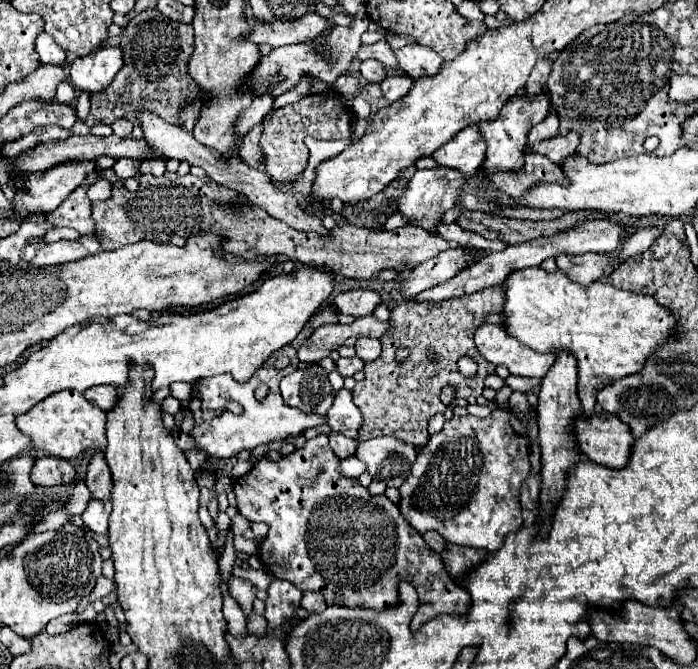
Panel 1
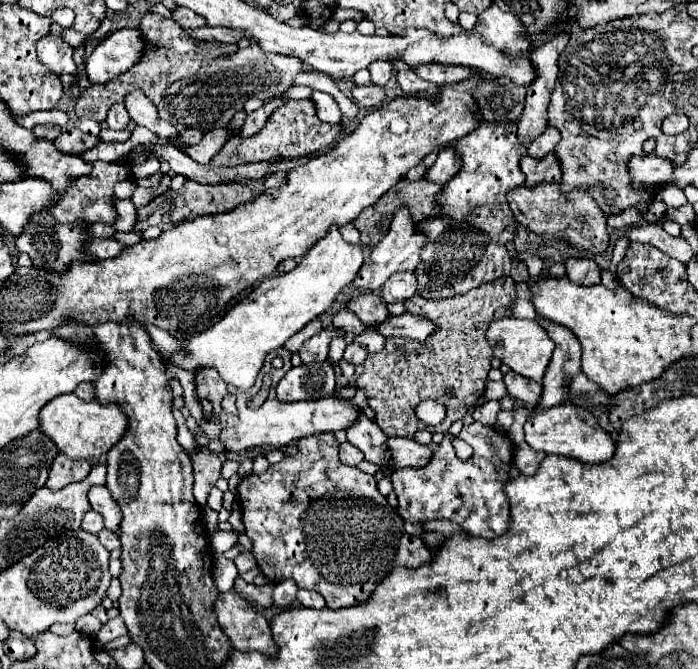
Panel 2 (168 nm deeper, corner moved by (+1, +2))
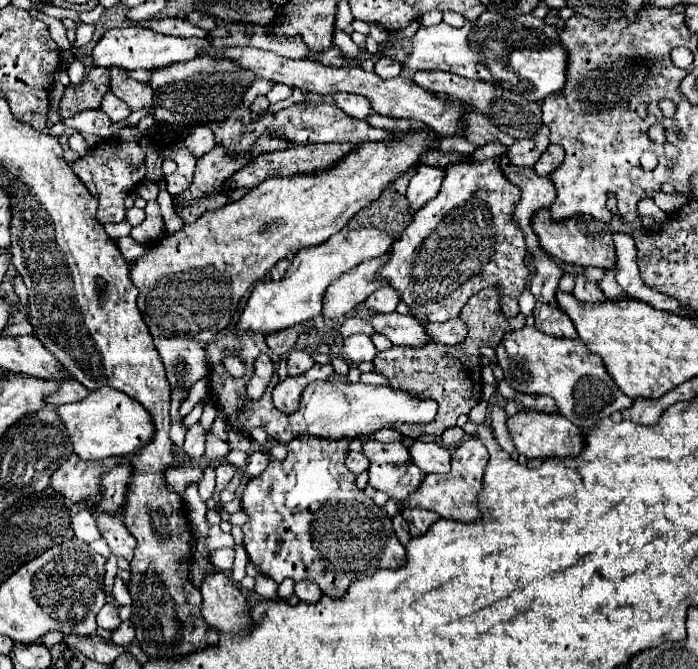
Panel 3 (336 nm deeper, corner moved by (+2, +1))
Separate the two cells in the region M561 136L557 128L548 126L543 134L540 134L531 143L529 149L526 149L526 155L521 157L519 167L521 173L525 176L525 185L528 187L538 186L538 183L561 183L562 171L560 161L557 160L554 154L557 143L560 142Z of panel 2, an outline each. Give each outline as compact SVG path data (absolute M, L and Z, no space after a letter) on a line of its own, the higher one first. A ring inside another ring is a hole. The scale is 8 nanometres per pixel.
M548 126L543 134L540 134L540 136L534 140L534 143L531 143L529 149L526 149L526 155L540 159L541 157L545 157L548 153L552 154L560 140L561 136L559 130Z
M548 153L540 159L524 155L520 159L519 167L528 187L538 186L538 183L561 183L561 165L554 153Z

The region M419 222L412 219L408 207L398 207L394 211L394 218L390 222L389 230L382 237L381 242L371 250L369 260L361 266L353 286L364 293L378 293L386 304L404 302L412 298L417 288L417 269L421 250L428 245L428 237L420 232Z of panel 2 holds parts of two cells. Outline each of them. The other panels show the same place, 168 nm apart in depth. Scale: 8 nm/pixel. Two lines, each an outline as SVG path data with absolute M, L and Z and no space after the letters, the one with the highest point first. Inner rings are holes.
M398 207L397 211L394 211L394 218L390 222L389 230L382 237L381 242L371 250L369 260L361 266L356 278L353 279L353 286L364 293L379 294L381 287L384 287L385 282L392 277L392 274L417 269L421 250L428 245L428 237L425 233L420 232L418 226L419 222L412 219L408 207Z
M405 271L392 274L384 287L380 289L380 298L384 299L386 304L395 302L404 302L412 298L417 288L417 273L414 271Z

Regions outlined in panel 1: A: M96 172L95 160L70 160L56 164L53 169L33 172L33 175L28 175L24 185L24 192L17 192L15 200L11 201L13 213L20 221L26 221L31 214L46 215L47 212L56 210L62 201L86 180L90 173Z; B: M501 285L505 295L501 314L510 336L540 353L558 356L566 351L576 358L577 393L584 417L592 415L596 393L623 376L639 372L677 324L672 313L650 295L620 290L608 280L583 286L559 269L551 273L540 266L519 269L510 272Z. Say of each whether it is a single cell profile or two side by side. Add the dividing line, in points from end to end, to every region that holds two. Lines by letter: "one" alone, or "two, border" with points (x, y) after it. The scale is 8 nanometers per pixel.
A: one
B: one

